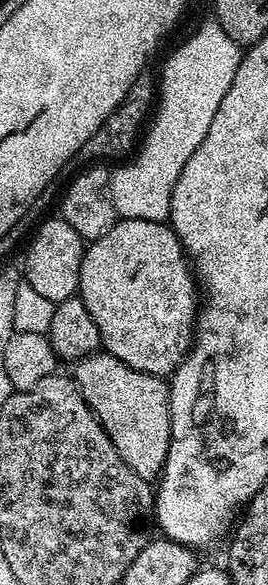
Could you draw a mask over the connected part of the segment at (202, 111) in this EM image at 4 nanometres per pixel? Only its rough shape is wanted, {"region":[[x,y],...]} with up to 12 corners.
{"region":[[209,19],[166,59],[161,98],[109,174],[118,218],[165,221],[242,46]]}

